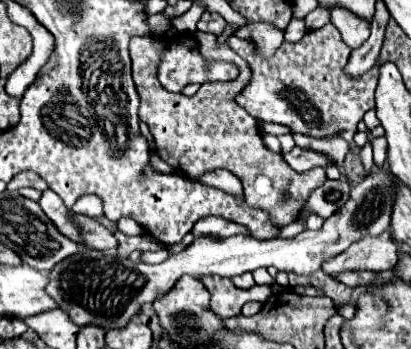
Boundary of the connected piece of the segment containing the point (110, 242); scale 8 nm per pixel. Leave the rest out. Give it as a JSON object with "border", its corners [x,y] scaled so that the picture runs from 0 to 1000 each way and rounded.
{"border":[[[173,613],[178,642],[197,642],[197,676],[202,676],[202,705],[226,711],[226,716],[280,716],[285,688],[280,676],[236,630],[202,619],[202,613]]]}

